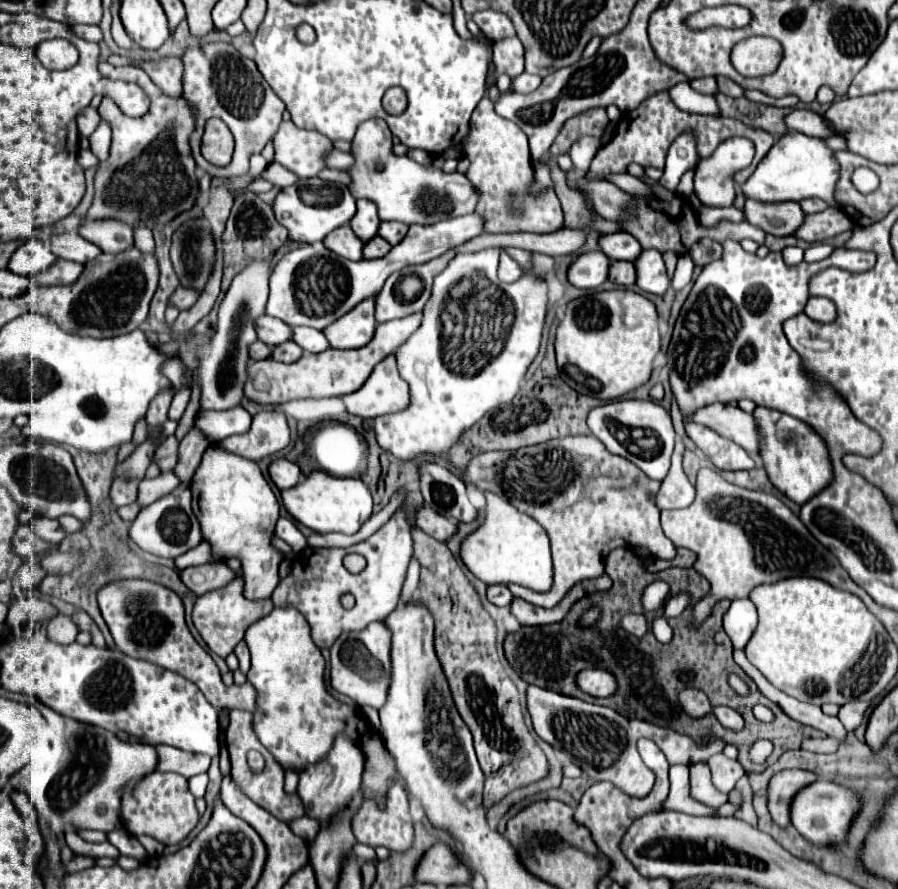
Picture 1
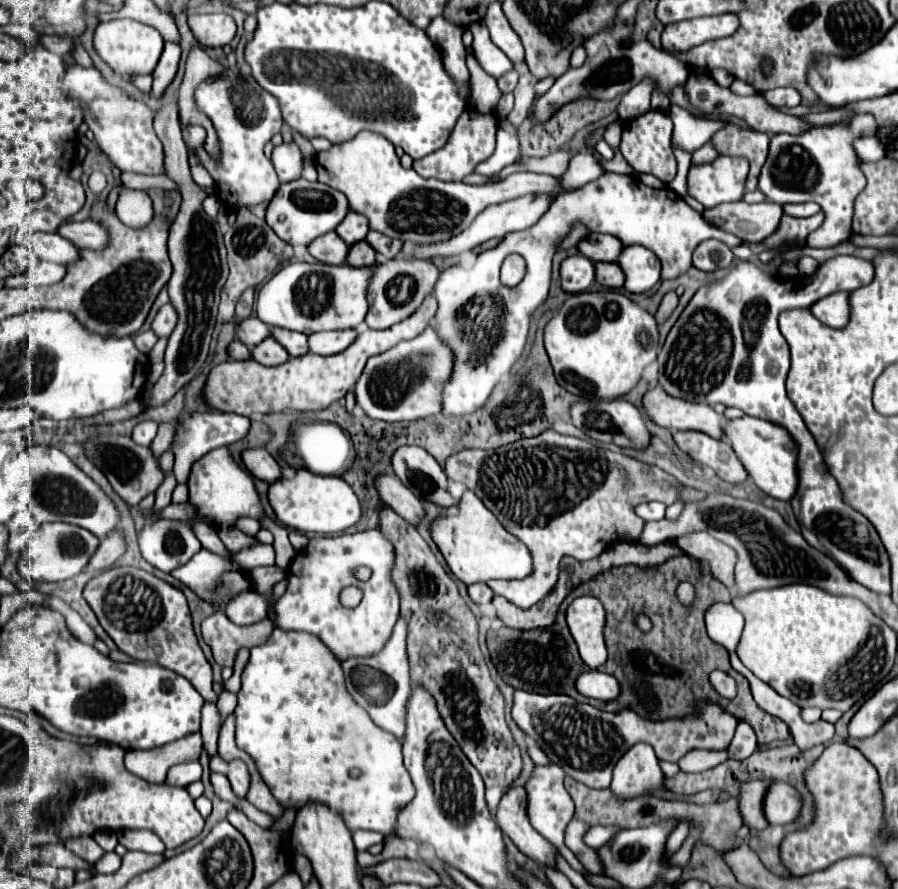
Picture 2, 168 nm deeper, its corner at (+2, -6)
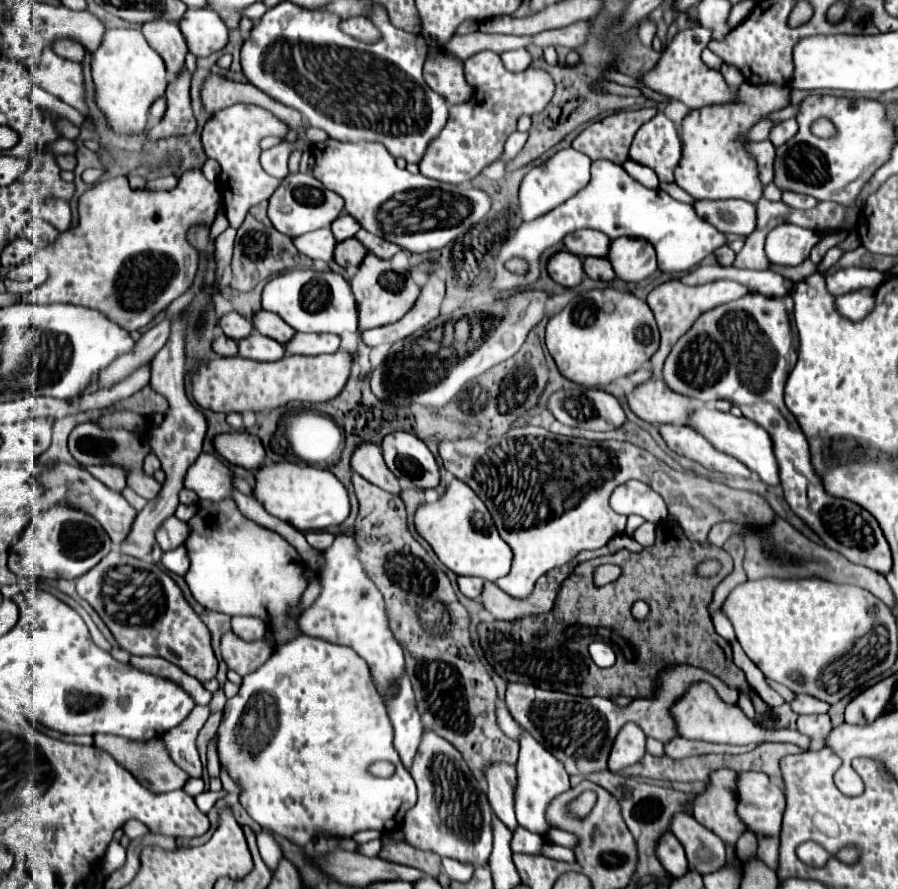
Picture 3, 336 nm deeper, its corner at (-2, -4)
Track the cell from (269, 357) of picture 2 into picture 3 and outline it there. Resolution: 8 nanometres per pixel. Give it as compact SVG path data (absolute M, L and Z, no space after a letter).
M254 331L250 333L250 337L244 337L238 341L238 355L254 361L278 361L286 353L278 341Z

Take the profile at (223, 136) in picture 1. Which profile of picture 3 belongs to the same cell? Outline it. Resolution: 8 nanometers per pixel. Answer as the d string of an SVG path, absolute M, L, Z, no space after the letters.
M210 75L204 89L202 89L202 103L206 107L206 111L214 113L220 111L228 105L236 105L236 103L256 103L258 107L264 107L268 111L272 111L274 115L282 117L292 129L302 129L304 119L296 109L290 109L278 101L274 101L272 97L268 97L266 93L262 93L260 89L256 89L250 83L234 83L234 81L226 81L220 75Z

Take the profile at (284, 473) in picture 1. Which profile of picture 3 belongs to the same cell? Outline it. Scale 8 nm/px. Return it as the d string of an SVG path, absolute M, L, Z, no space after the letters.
M222 433L214 437L216 453L232 465L244 469L258 469L264 459L264 447L256 435L250 433Z

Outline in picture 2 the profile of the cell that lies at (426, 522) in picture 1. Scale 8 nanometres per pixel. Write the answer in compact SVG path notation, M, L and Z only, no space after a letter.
M382 475L376 479L376 487L380 493L380 499L394 509L402 519L406 519L410 525L418 527L420 521L424 519L426 511L420 503L420 499L400 483L396 475Z

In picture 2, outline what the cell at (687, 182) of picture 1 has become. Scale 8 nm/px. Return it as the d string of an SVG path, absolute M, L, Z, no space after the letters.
M706 143L704 147L700 147L698 151L692 153L692 165L700 165L700 163L708 163L710 157L716 157L718 151L714 151L714 147L710 147L710 143Z

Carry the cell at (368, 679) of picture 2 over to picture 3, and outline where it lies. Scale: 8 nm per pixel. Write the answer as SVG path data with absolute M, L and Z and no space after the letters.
M406 675L400 679L398 695L394 695L394 699L386 699L384 703L386 703L388 715L394 727L394 747L398 749L398 755L404 767L410 771L414 755L422 741L424 727L422 727L422 721L416 709L410 679Z

